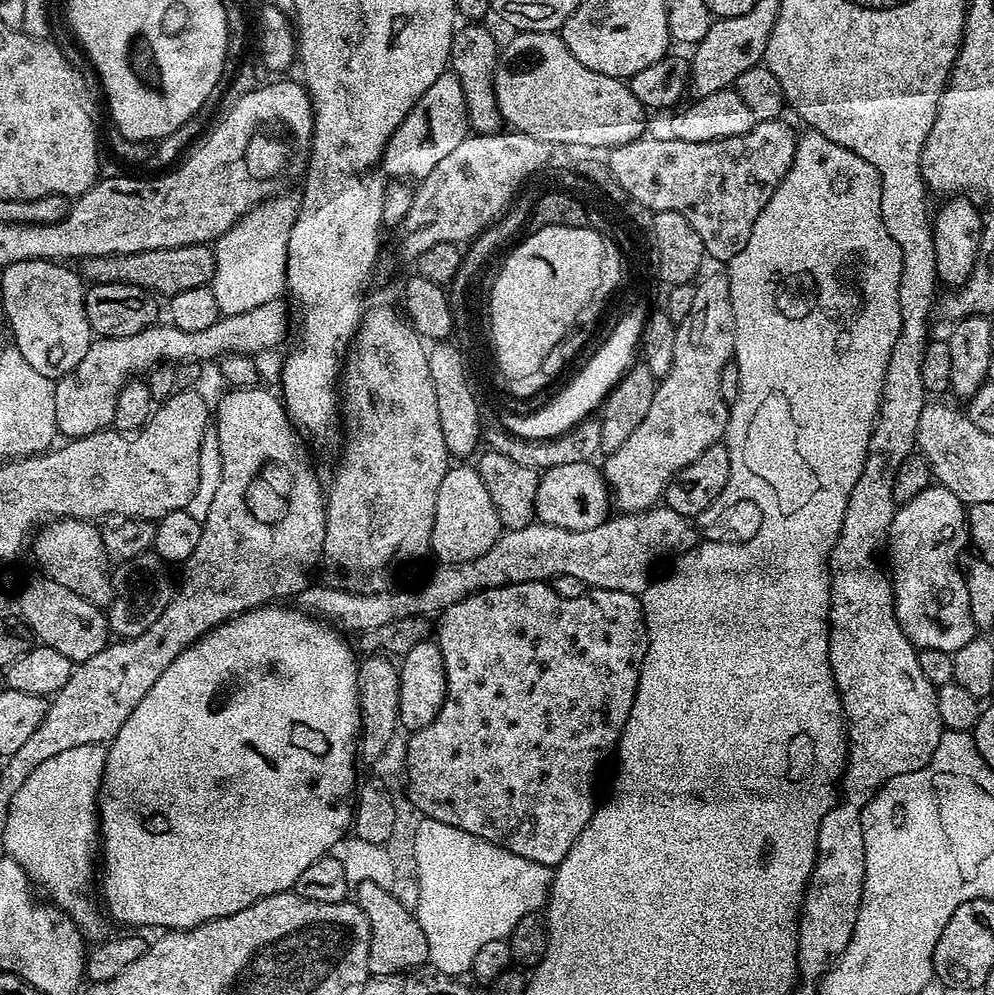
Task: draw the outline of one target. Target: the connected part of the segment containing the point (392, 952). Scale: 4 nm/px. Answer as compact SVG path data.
M368 881L357 884L354 888L354 903L360 907L362 914L366 914L366 922L370 922L368 970L371 975L398 975L429 963L428 943L426 934L422 934L422 926L410 908L390 894L388 888Z

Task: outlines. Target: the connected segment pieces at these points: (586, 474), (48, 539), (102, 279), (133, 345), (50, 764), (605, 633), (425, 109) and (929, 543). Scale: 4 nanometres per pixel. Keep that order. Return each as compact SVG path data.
M583 460L567 466L554 466L540 472L536 495L536 520L541 524L562 526L562 530L594 530L609 519L610 489L604 473L595 463Z
M72 517L51 519L35 535L34 554L42 564L41 571L62 586L88 599L90 603L106 608L112 603L112 561L105 552L103 533L95 523Z
M191 244L190 246L174 246L162 250L142 250L134 254L90 256L83 261L83 264L83 275L92 284L109 284L110 282L133 284L167 298L182 290L194 290L211 285L212 275L216 269L216 254L209 245Z
M277 298L254 310L225 315L207 330L178 330L173 324L157 322L151 328L143 328L138 334L93 339L82 362L55 381L54 418L57 433L64 438L75 438L111 429L114 406L118 406L122 386L144 374L140 372L154 367L159 360L216 362L228 353L255 354L279 349L279 344L288 336L288 308L282 301Z
M103 744L62 750L62 754L54 754L54 758L46 758L46 762L37 766L9 806L6 854L26 870L41 893L48 892L47 899L51 903L84 930L96 920L96 904L92 901L92 851L98 848L98 797L102 792L107 757L108 750Z
M535 580L474 592L445 608L439 613L439 620L440 625L437 623L434 628L434 639L442 650L442 662L446 662L446 698L442 710L438 710L438 718L434 718L430 726L407 737L408 753L402 757L402 763L407 768L408 797L427 819L458 826L493 844L500 844L530 862L558 865L562 858L566 858L566 854L570 854L570 846L574 846L598 807L596 775L607 762L608 756L610 760L615 753L626 726L626 718L630 718L630 706L634 706L640 667L648 649L648 631L644 625L640 597L631 596L622 590L596 590L578 598L562 598L554 594L551 583Z
M446 70L436 79L434 86L418 98L398 130L394 130L384 147L383 171L392 178L419 182L434 170L434 166L438 166L438 162L442 162L442 158L446 158L446 154L450 154L450 150L454 150L454 146L458 146L458 142L464 140L469 128L468 107L464 105L460 80L451 70Z
M930 486L910 502L899 505L888 532L886 556L892 559L890 579L896 621L917 649L957 652L977 635L970 614L964 572L956 563L960 551L969 547L970 529L966 506L949 488Z

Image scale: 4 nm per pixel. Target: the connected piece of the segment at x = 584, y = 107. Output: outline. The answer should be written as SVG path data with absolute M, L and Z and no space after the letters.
M517 31L513 36L516 37L514 37L505 48L503 45L503 47L499 49L496 62L496 76L492 79L492 89L496 95L500 119L509 129L521 132L522 134L530 134L530 138L538 138L546 145L552 143L577 143L581 146L600 147L603 150L617 148L631 140L639 140L645 135L644 115L646 115L646 109L643 104L638 102L638 98L634 98L634 94L628 89L627 83L625 83L621 77L598 74L594 70L582 66L582 62L578 62L578 58L574 58L574 54L570 54L563 35L557 34L556 32Z

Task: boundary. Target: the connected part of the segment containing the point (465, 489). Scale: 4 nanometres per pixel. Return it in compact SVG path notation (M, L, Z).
M460 462L449 467L446 478L442 478L442 486L438 486L438 506L434 506L434 530L432 531L431 551L436 552L436 560L457 564L470 558L478 558L478 554L486 554L494 546L494 542L502 535L500 519L494 510L494 502L490 502L490 494L486 490L486 482L482 482L479 471L475 467L467 468L467 463Z

